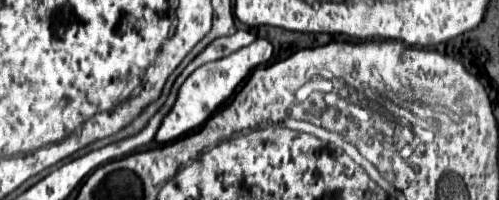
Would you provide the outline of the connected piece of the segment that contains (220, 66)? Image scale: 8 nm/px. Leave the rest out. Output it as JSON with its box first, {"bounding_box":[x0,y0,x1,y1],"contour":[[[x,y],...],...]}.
{"bounding_box":[155,38,273,144],"contour":[[[257,38],[253,44],[233,52],[231,56],[227,58],[221,58],[217,62],[209,62],[201,68],[197,68],[187,80],[185,84],[181,86],[179,90],[179,96],[177,96],[177,102],[173,106],[173,110],[167,114],[167,118],[163,120],[157,136],[155,136],[155,142],[159,144],[167,144],[167,142],[173,142],[177,140],[181,134],[185,132],[191,132],[199,126],[203,126],[207,122],[207,118],[225,102],[231,98],[231,94],[235,92],[235,88],[243,82],[243,78],[255,70],[257,66],[265,64],[273,54],[273,46],[269,40],[263,40],[263,38]]]}

